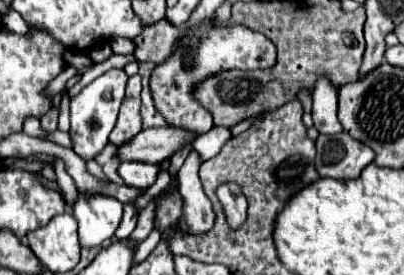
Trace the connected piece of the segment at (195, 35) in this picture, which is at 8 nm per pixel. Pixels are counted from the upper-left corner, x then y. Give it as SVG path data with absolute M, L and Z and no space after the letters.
M211 20L201 28L191 30L187 36L183 36L177 48L173 50L173 54L163 64L157 64L157 68L151 74L153 100L157 110L169 122L169 126L185 128L187 132L197 132L199 136L213 128L211 114L191 98L191 90L199 80L221 70L231 70L231 68L255 70L255 68L271 68L273 64L275 64L275 46L263 34L251 32L245 26L213 28L213 20Z

